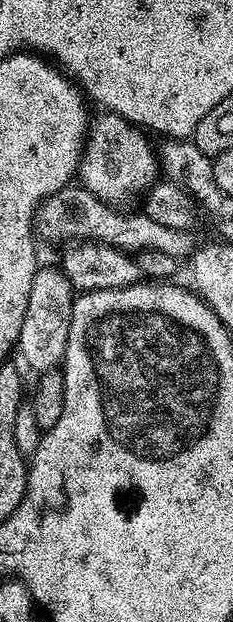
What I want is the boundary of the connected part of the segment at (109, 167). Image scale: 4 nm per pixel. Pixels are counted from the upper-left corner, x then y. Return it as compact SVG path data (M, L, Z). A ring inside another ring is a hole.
M102 114L90 128L90 149L85 149L76 173L81 186L93 189L95 193L104 193L110 202L119 202L125 196L138 192L141 188L149 189L158 176L158 160L150 149L150 144L129 124L131 121L122 114ZM94 160L106 160L94 168Z

